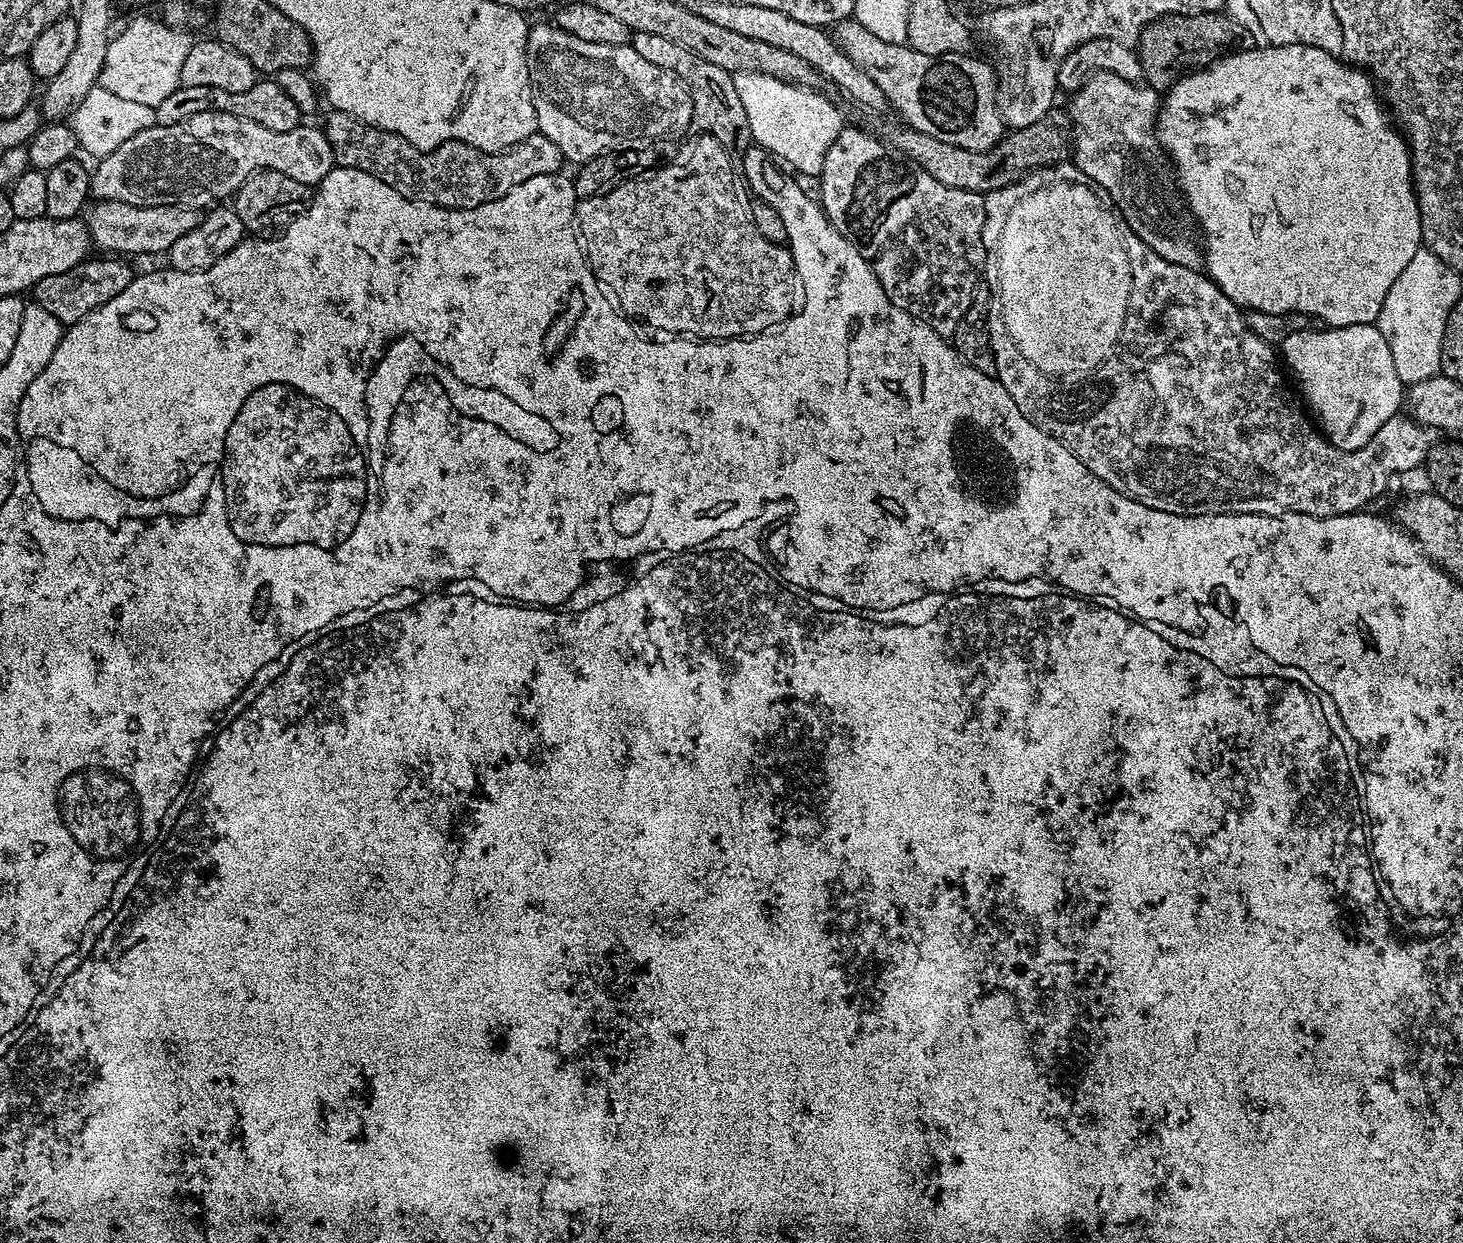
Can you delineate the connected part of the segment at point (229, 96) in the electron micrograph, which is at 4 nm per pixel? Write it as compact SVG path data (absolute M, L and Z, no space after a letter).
M260 78L250 90L235 92L234 90L218 90L218 86L180 86L174 94L168 95L156 109L156 122L162 126L178 126L178 122L186 122L194 114L203 112L225 112L238 118L246 118L250 122L258 122L266 126L266 130L289 132L301 127L302 115L297 103L286 94L275 79Z

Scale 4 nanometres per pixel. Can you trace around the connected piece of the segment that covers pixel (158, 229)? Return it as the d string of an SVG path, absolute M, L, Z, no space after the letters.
M106 200L95 205L92 217L87 217L88 231L92 234L92 243L98 249L105 248L108 254L128 254L133 252L140 256L143 252L160 252L167 254L170 246L182 238L182 234L190 234L194 226L198 226L202 216L195 207L183 204L170 206L130 206L126 202Z

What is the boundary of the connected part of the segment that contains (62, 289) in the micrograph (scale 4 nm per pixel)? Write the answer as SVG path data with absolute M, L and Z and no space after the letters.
M89 258L70 270L62 270L62 274L50 274L42 278L31 288L31 299L38 306L42 306L42 310L54 314L60 324L67 326L78 323L82 318L86 318L86 314L110 302L110 298L118 298L118 294L122 294L122 290L126 290L126 286L130 286L134 279L134 271L132 272L131 266L124 261L127 259L104 259L108 260Z

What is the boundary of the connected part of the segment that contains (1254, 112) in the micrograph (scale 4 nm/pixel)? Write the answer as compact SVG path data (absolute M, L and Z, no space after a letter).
M1277 44L1263 47L1236 50L1231 53L1233 56L1221 55L1211 66L1181 76L1163 93L1158 109L1160 144L1168 154L1176 187L1187 211L1189 208L1196 215L1195 223L1202 237L1203 267L1222 294L1244 310L1266 314L1301 312L1307 316L1317 316L1333 328L1375 324L1382 310L1382 302L1386 302L1386 294L1390 294L1390 286L1394 286L1398 274L1402 274L1402 269L1422 246L1422 218L1412 185L1412 158L1407 139L1390 119L1378 95L1377 85L1367 72L1345 62L1340 56L1331 56L1326 54L1326 50L1318 50L1314 46Z

